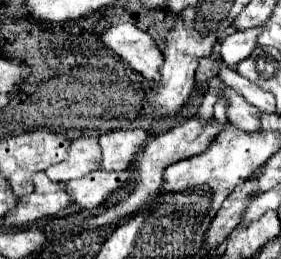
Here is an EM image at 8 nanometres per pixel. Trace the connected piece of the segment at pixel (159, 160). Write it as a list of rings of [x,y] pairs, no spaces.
[[[192,117],[192,119],[188,119],[186,123],[182,123],[182,125],[174,127],[174,129],[170,129],[170,131],[166,131],[164,135],[158,135],[158,137],[152,137],[150,141],[146,141],[146,143],[150,143],[150,147],[146,147],[146,151],[138,153],[138,157],[136,157],[136,171],[138,171],[136,189],[130,191],[130,193],[126,193],[126,197],[124,197],[118,205],[112,205],[112,207],[108,207],[106,211],[102,211],[100,215],[86,219],[84,225],[74,227],[76,233],[78,233],[82,227],[86,227],[86,229],[88,229],[88,227],[102,227],[102,225],[116,223],[116,221],[120,221],[122,217],[128,217],[128,215],[138,213],[144,205],[148,205],[148,201],[152,201],[152,197],[156,195],[156,191],[160,191],[162,181],[164,181],[164,177],[162,177],[164,169],[166,169],[168,165],[176,163],[176,161],[182,161],[182,159],[188,159],[188,157],[192,157],[192,155],[204,153],[204,151],[208,149],[208,143],[212,143],[212,139],[218,135],[218,131],[220,131],[220,123],[210,121],[210,123],[202,125],[202,123],[198,121],[198,117]]]

